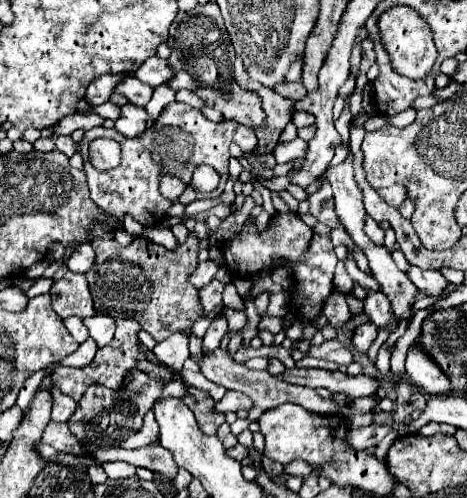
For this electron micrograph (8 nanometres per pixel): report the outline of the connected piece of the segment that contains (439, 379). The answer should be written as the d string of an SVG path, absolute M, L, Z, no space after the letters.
M415 343L409 347L407 353L407 377L427 395L451 395L451 385L449 379L443 375L443 371L439 371L439 367L435 367L435 363L431 363L431 359L419 355L419 351L415 351Z

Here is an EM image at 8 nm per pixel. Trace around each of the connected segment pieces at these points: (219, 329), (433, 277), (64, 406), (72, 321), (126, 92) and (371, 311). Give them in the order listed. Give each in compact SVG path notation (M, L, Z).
M213 319L207 333L205 333L205 337L203 337L203 349L207 353L213 353L219 347L225 333L227 333L227 321L225 319Z
M409 265L407 277L415 283L419 291L425 291L427 295L435 295L435 297L447 285L447 279L439 271L425 271L425 269L419 269L417 265Z
M55 385L51 387L51 397L53 397L53 411L51 411L51 419L53 419L53 421L59 421L59 423L65 423L65 421L75 413L77 403L75 403L69 395L61 393Z
M67 317L63 323L65 323L65 327L69 329L69 333L75 337L77 343L83 343L83 341L89 337L87 327L83 325L83 319L81 319L81 317Z
M127 75L127 77L125 77L125 79L115 87L115 93L123 95L129 103L135 103L135 105L145 107L145 105L149 103L149 99L151 99L153 89L147 87L145 83L139 83L139 79Z
M367 291L367 297L363 299L365 303L365 313L371 317L371 321L381 329L381 327L391 327L393 313L387 295L383 291Z

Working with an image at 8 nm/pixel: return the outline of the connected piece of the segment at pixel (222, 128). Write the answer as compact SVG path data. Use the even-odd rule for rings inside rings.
M173 101L163 109L159 119L151 127L147 127L139 137L129 139L125 135L119 135L119 131L115 131L115 129L95 127L95 129L85 133L85 137L79 141L77 151L83 157L83 169L85 169L85 175L87 175L91 199L105 213L109 213L117 219L131 215L137 223L141 223L145 227L153 227L153 225L159 225L163 221L167 209L173 203L159 193L159 181L167 173L173 175L173 177L179 177L187 185L185 191L177 199L183 205L189 205L195 199L217 199L223 193L227 177L229 177L227 167L229 167L229 145L231 143L237 143L241 147L241 151L251 151L257 145L257 137L249 127L243 127L241 123L235 123L235 121L213 123L213 121L205 119L201 115L201 111L193 109L191 105ZM97 137L111 137L121 145L123 159L121 159L119 167L115 167L111 171L97 171L91 165L87 147ZM201 163L215 167L215 171L219 171L219 175L221 175L221 183L213 193L197 193L189 187L191 173L193 173L189 167L197 167Z

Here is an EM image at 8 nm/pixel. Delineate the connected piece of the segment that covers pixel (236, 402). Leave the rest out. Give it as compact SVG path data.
M227 391L221 401L213 405L213 413L229 413L229 411L239 411L239 409L251 409L251 399L247 395L239 395L235 391Z

